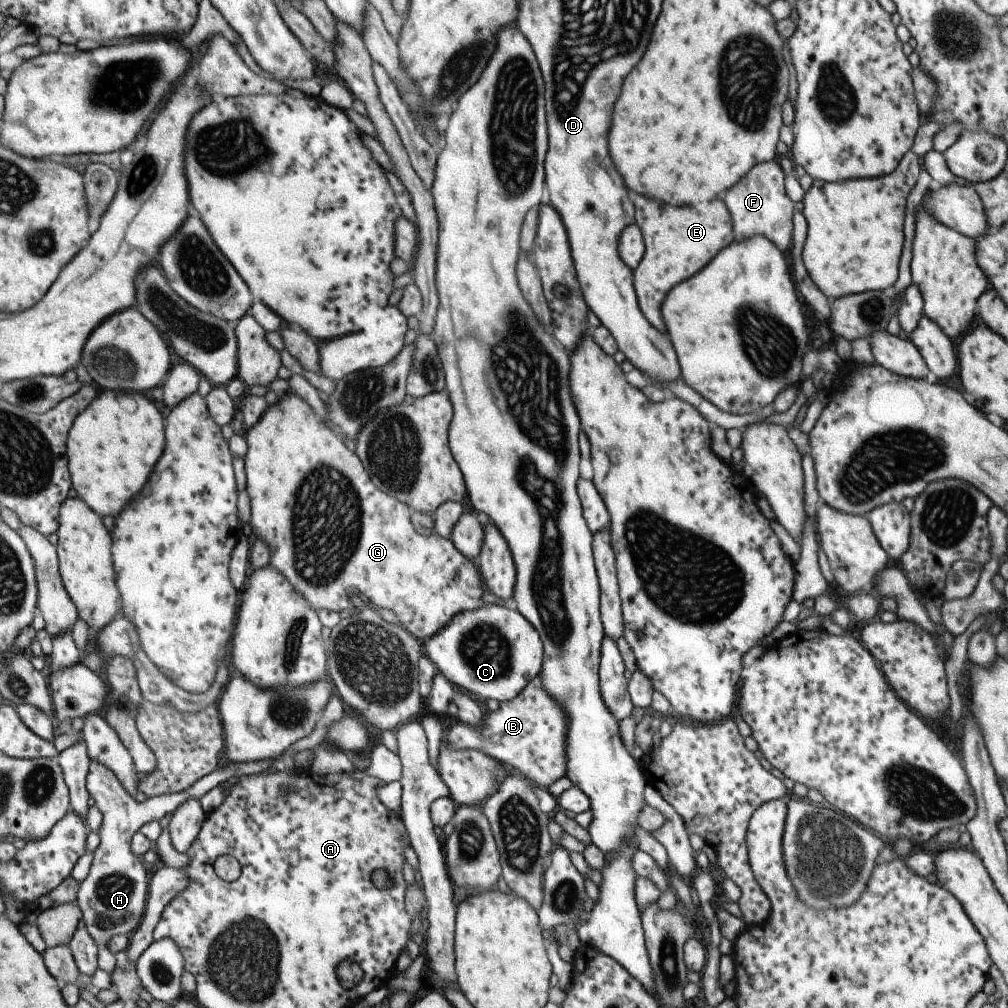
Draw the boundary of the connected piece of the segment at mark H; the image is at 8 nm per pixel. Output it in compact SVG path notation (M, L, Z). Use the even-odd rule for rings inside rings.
M269 758L263 762L239 762L239 764L226 764L217 767L209 774L202 776L189 788L185 788L177 794L164 794L156 797L146 798L143 802L136 802L131 794L121 786L117 776L105 768L99 762L89 760L87 774L85 775L85 788L88 795L93 798L94 806L102 815L100 828L96 831L99 837L99 845L93 851L93 859L89 874L78 884L75 900L82 913L84 930L92 938L96 947L96 966L111 973L115 968L115 958L109 951L109 940L116 935L129 936L137 929L141 921L148 894L149 878L141 864L141 859L134 858L130 852L131 838L139 831L139 828L150 821L157 820L165 822L166 819L179 806L179 802L187 798L199 800L206 792L214 786L219 786L231 776L247 776L259 774L269 768L277 758Z

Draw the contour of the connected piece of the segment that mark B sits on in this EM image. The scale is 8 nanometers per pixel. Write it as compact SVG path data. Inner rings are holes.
M539 672L533 680L525 685L525 688L511 700L499 703L497 710L483 709L483 720L477 728L463 724L456 719L451 719L447 725L449 732L445 734L445 740L449 746L453 748L469 748L475 749L495 758L499 763L513 772L521 775L532 784L539 784L539 786L549 786L555 780L565 776L565 730L567 730L567 722L565 722L565 714L563 710L549 698L549 694L543 690L541 686L541 678Z

